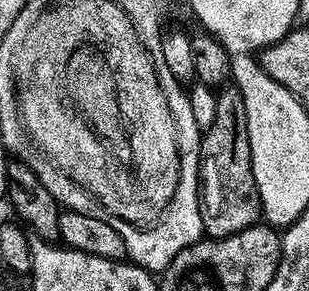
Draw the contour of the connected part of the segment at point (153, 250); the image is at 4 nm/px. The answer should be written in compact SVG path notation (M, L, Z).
M191 108L189 109L189 116L186 116L186 118L185 114L175 114L175 118L179 120L175 128L177 128L177 144L179 144L179 150L181 150L183 180L181 180L179 194L175 196L173 206L165 214L167 222L161 224L151 234L137 234L129 226L125 226L123 222L117 222L117 220L110 220L109 222L109 226L113 226L113 230L117 230L117 234L121 234L128 253L133 254L134 263L138 264L140 268L146 268L152 274L162 273L167 264L173 262L173 258L177 254L181 254L183 248L196 244L204 235L201 214L199 213L199 198L201 195L199 141L201 139L201 129L197 126L197 122L193 122L193 110Z

